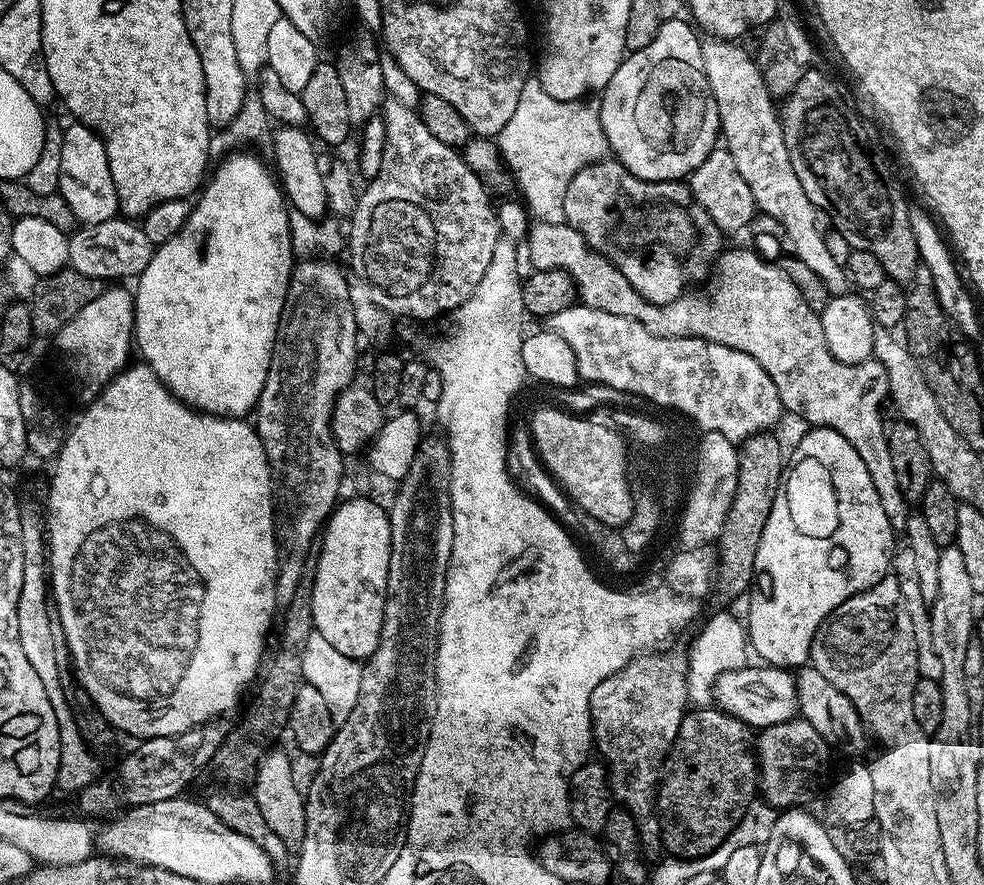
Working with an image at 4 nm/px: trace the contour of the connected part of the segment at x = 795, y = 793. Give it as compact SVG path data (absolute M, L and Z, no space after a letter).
M802 718L778 722L778 726L770 726L759 733L754 740L754 755L758 761L758 788L763 799L777 810L787 810L797 806L807 805L807 800L819 790L823 789L824 775L828 772L828 755L830 749L822 734L810 726Z

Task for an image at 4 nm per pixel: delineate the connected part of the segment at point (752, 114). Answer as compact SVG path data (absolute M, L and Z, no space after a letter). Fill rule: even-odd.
M711 34L705 35L700 41L704 73L718 106L723 143L728 149L730 158L734 158L734 166L738 166L738 174L742 174L746 186L750 186L750 194L754 194L757 209L763 215L774 218L774 222L780 224L782 236L792 243L791 255L797 260L806 262L806 266L810 266L810 270L814 270L814 274L822 278L832 296L845 295L850 288L845 265L834 262L826 242L822 242L822 234L818 234L818 226L814 226L814 214L818 210L812 205L810 198L806 198L806 190L802 190L802 182L798 182L798 174L794 174L794 166L790 166L790 150L786 150L784 128L780 124L780 113L774 103L774 97L766 90L766 82L762 82L762 74L755 59L749 53L747 56L740 46L739 43L721 40L719 36Z

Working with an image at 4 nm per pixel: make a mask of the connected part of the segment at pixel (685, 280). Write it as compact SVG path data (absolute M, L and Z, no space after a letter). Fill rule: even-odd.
M615 158L600 160L574 174L574 182L566 190L564 219L584 235L592 251L611 260L626 282L652 304L674 302L689 291L688 284L707 281L725 247L714 218L698 206L687 183L643 180Z

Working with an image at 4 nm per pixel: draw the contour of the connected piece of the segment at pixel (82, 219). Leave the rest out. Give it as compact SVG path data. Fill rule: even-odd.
M72 122L69 125L64 128L58 195L66 202L66 206L70 206L81 225L87 226L114 219L120 212L120 203L114 190L114 178L110 174L104 139L93 128L88 128L82 123Z

